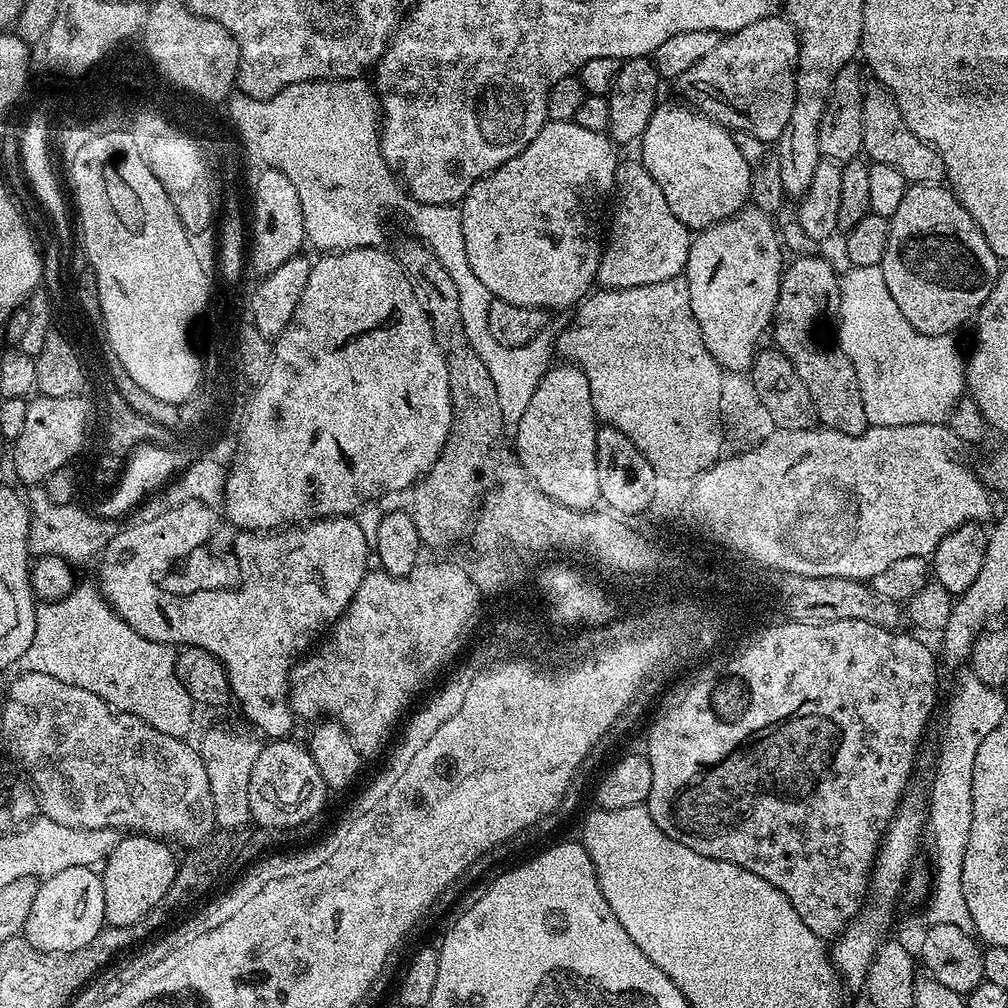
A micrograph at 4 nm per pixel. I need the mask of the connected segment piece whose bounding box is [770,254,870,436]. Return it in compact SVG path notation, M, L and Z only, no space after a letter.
M800 254L796 258L780 277L780 293L770 336L776 339L775 347L792 363L798 378L802 378L806 390L810 390L815 419L823 427L857 436L870 425L854 366L834 339L834 317L840 311L840 276L832 269L831 262L823 260L820 254Z

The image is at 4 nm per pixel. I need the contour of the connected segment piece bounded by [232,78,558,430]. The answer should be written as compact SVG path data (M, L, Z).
M364 78L351 80L311 80L294 85L283 96L276 97L270 104L257 104L254 98L235 99L232 112L243 128L244 139L248 148L259 160L265 160L266 166L276 165L278 170L287 173L295 180L300 189L298 194L302 202L302 218L304 219L304 235L309 245L313 244L324 254L345 252L355 248L375 248L383 245L384 223L388 216L395 212L404 215L406 223L412 227L411 235L425 244L436 255L438 262L446 266L450 278L454 278L454 286L458 286L458 302L462 314L462 327L466 329L466 338L470 338L470 346L474 346L474 354L482 358L486 370L494 382L494 390L498 393L498 407L502 410L502 422L505 429L515 430L518 422L522 422L522 414L526 414L526 405L534 390L538 390L538 382L548 372L553 363L556 347L557 329L546 326L523 348L502 346L494 334L490 334L490 306L493 297L486 286L474 275L470 267L470 258L466 258L466 238L462 238L462 218L459 207L450 204L419 204L408 195L403 183L398 179L380 149L380 129L382 113L378 107L375 91L369 81Z

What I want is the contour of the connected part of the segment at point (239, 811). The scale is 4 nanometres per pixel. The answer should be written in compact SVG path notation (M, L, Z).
M212 728L198 743L198 751L206 766L206 778L210 778L210 794L214 794L214 818L220 830L240 830L244 823L252 820L250 814L250 774L258 758L261 741L256 741L248 732L235 732L232 728Z

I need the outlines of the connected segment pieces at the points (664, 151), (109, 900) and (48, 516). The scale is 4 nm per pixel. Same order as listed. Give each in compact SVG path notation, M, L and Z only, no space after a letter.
M657 103L654 114L638 141L638 159L646 166L650 178L658 182L662 194L666 194L666 202L670 202L674 218L681 220L690 230L703 230L736 215L749 203L752 195L753 165L748 164L746 158L742 158L736 145L736 137L729 129L704 113L693 110L687 103L679 103Z
M128 834L114 846L102 865L104 918L111 926L130 926L150 909L164 902L166 890L176 877L178 856L163 839L147 834Z
M43 486L29 487L26 499L28 511L32 514L32 525L28 531L28 550L33 557L61 556L62 559L69 562L77 562L76 560L95 561L118 531L115 519L104 519L92 510L87 512L86 509L79 508L79 503L50 502Z

